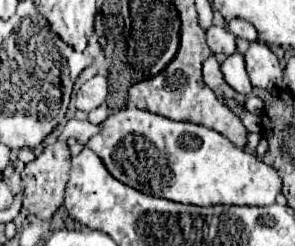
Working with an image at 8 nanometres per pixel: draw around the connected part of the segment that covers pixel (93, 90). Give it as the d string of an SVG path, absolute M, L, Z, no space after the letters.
M93 76L77 92L75 106L83 112L89 112L89 110L101 106L105 102L105 98L107 98L107 78L105 76Z

